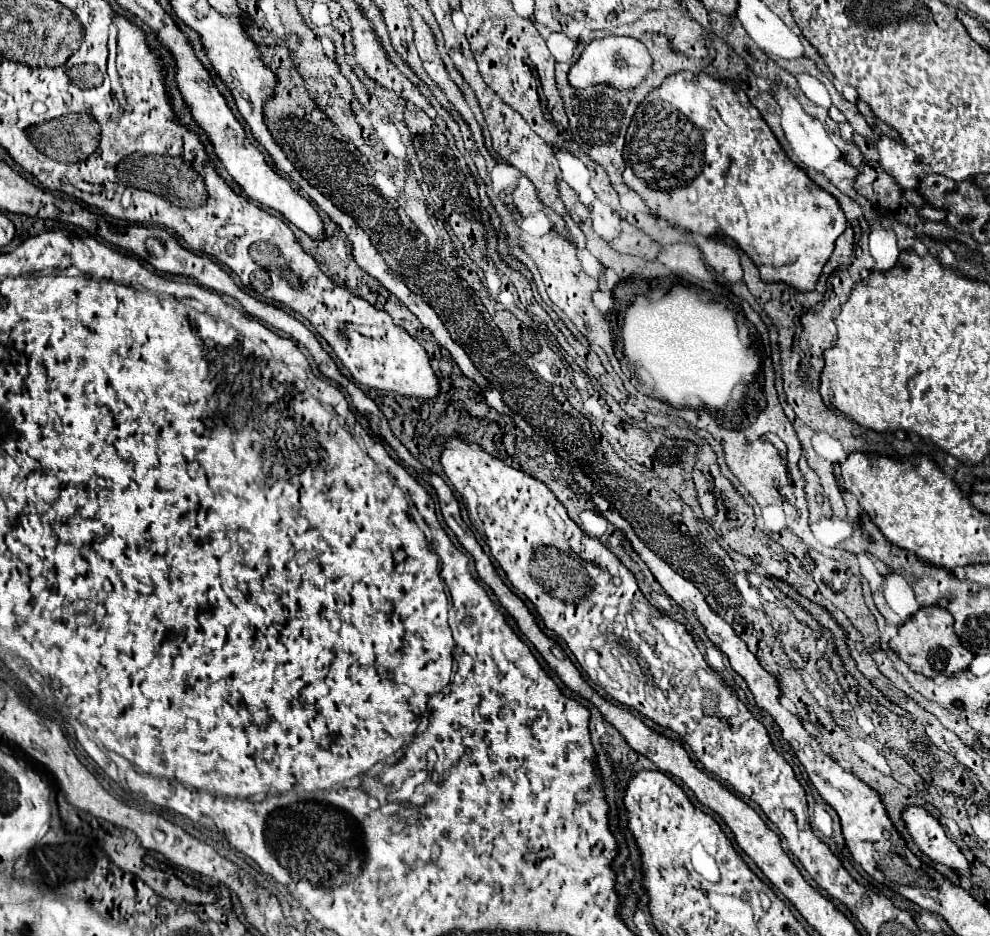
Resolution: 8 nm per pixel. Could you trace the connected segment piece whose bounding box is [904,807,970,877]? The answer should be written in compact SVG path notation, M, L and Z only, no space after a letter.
M908 807L904 811L904 821L914 843L926 857L952 867L960 877L970 877L970 863L960 853L958 845L944 835L942 825L926 809Z

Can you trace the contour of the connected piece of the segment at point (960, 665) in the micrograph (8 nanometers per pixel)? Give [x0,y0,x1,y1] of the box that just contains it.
[890,607,974,677]

